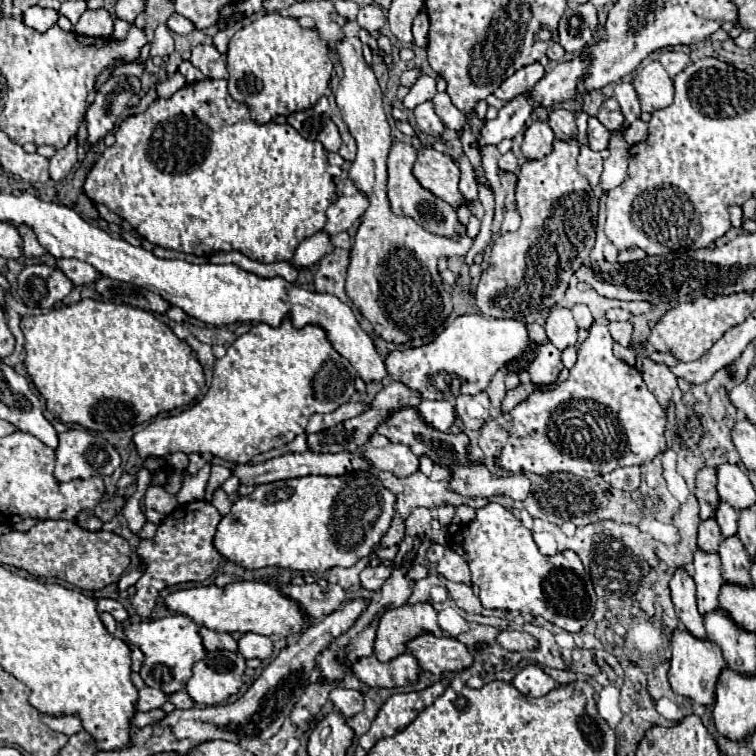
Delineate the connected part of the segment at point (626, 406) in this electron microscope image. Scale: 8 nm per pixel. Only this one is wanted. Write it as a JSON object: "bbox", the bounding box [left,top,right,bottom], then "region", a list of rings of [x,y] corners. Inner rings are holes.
{"bbox":[496,323,666,477],"region":[[[594,323],[588,331],[588,339],[578,349],[578,361],[570,369],[570,377],[564,383],[556,383],[542,391],[532,393],[524,403],[510,411],[512,435],[498,455],[496,463],[510,473],[532,471],[538,475],[566,471],[580,477],[598,477],[614,471],[616,467],[644,465],[666,449],[664,427],[666,411],[658,405],[654,395],[648,391],[642,373],[636,367],[626,365],[612,353],[612,337],[606,325]]]}

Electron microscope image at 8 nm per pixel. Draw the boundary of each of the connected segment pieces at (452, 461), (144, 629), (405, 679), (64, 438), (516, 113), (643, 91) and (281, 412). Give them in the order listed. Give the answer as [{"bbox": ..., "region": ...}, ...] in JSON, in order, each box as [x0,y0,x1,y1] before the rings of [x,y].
[{"bbox":[378,407,530,501],"region":[[[404,407],[400,411],[396,411],[394,415],[390,415],[386,419],[384,425],[378,427],[378,433],[388,437],[392,443],[402,443],[408,445],[414,455],[422,457],[428,455],[436,465],[448,467],[450,469],[450,491],[462,495],[462,497],[492,497],[492,495],[508,495],[516,501],[524,501],[528,491],[530,491],[530,479],[526,475],[508,475],[508,477],[496,477],[488,467],[484,467],[480,461],[470,461],[468,455],[468,445],[470,439],[464,433],[452,435],[452,433],[442,433],[434,427],[430,427],[416,409],[412,407]]]},{"bbox":[126,615,206,695],"region":[[[170,615],[158,621],[132,623],[126,627],[126,637],[130,643],[140,647],[146,657],[140,669],[144,683],[148,687],[162,689],[168,695],[186,687],[188,679],[192,677],[192,665],[206,655],[202,637],[198,633],[198,625],[186,615]]]},{"bbox":[352,653,420,689],"region":[[[412,653],[398,655],[396,659],[388,663],[380,663],[374,655],[360,659],[352,667],[354,675],[366,683],[368,687],[380,689],[380,687],[404,687],[418,681],[420,667]]]},{"bbox":[54,429,120,481],"region":[[[68,429],[66,433],[60,433],[60,445],[56,449],[56,469],[54,477],[58,481],[72,481],[72,479],[88,479],[88,477],[104,477],[112,475],[120,467],[120,455],[104,437],[88,431]]]},{"bbox":[474,93,534,149],"region":[[[522,93],[514,101],[508,101],[494,121],[486,121],[486,125],[474,141],[474,147],[480,149],[488,143],[498,145],[502,139],[512,139],[526,125],[528,117],[532,115],[532,109],[534,101],[528,93]]]},{"bbox":[632,61,674,111],"region":[[[658,61],[646,63],[634,77],[632,81],[638,97],[642,111],[658,111],[664,109],[672,103],[674,97],[674,87],[670,75],[664,71],[664,67]]]},{"bbox":[134,319,356,465],"region":[[[284,319],[280,327],[258,323],[252,325],[248,333],[240,335],[228,347],[228,353],[216,361],[212,385],[202,399],[198,399],[192,407],[184,409],[178,415],[168,415],[152,421],[148,427],[134,435],[134,445],[142,457],[160,457],[174,451],[198,451],[222,457],[224,461],[236,465],[246,465],[252,457],[276,447],[284,447],[298,433],[304,433],[304,427],[312,413],[330,413],[348,403],[356,391],[354,379],[354,367],[332,347],[322,327],[306,325],[302,329],[296,329],[290,319]]]}]

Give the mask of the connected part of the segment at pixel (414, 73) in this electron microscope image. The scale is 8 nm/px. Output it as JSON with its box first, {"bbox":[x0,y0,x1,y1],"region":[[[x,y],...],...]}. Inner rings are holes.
{"bbox":[400,67,422,87],"region":[[[414,67],[414,69],[406,69],[406,71],[400,75],[400,85],[404,85],[404,87],[412,87],[420,75],[422,75],[420,67]]]}

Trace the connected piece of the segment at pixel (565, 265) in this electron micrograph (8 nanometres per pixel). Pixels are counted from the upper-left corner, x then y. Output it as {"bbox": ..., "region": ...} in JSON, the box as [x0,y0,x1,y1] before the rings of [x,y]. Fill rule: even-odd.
{"bbox":[476,141,598,319],"region":[[[554,141],[554,149],[548,157],[538,161],[526,161],[518,175],[516,201],[520,211],[520,227],[514,233],[502,233],[494,237],[490,251],[490,267],[482,273],[476,287],[476,307],[486,317],[504,317],[504,319],[524,319],[532,313],[548,311],[558,305],[568,289],[568,283],[578,271],[580,265],[588,261],[588,255],[594,247],[594,229],[598,217],[598,199],[590,189],[588,181],[578,173],[576,167],[578,141]]]}

